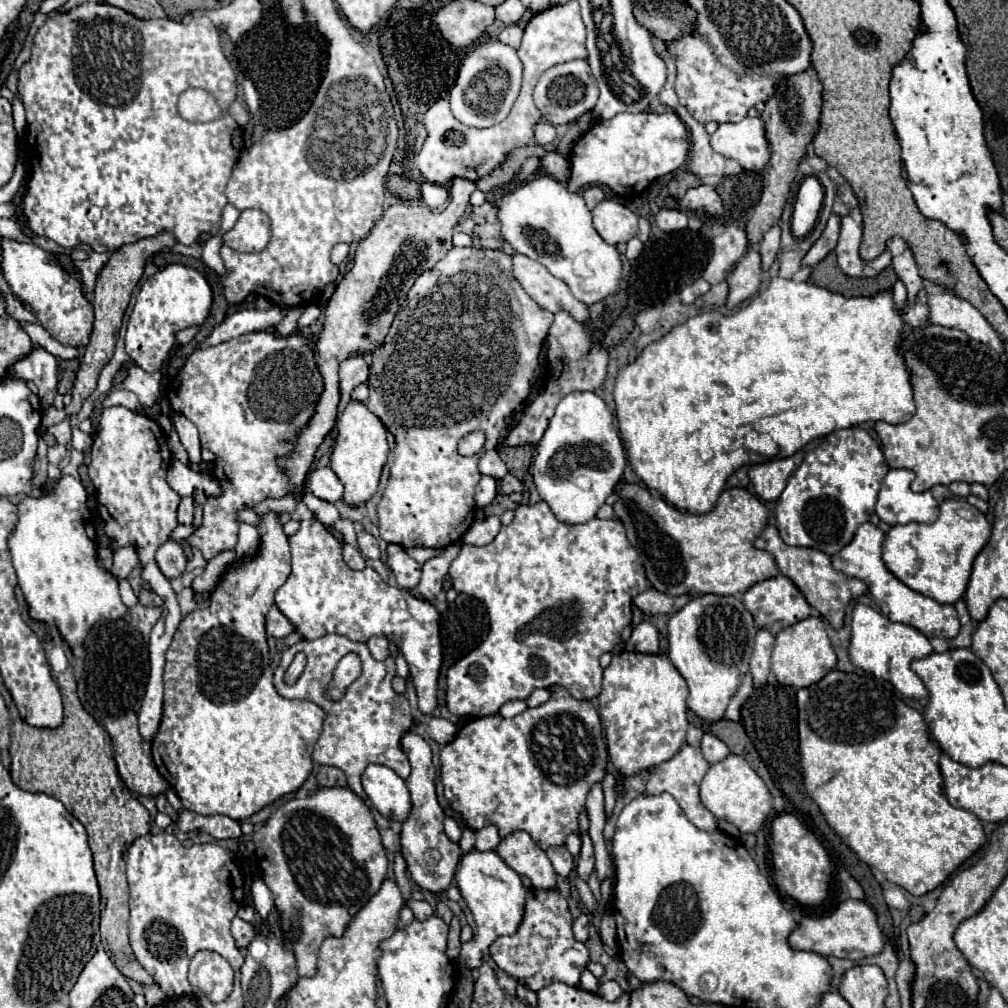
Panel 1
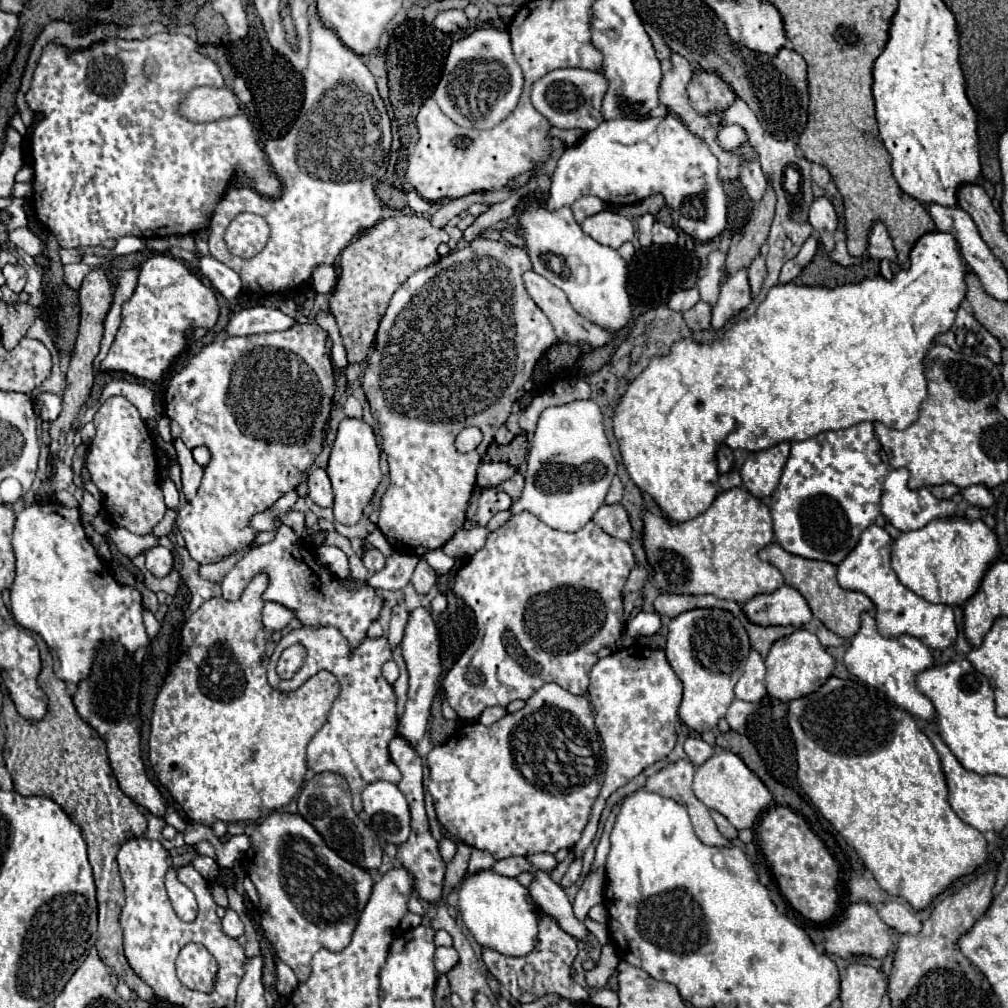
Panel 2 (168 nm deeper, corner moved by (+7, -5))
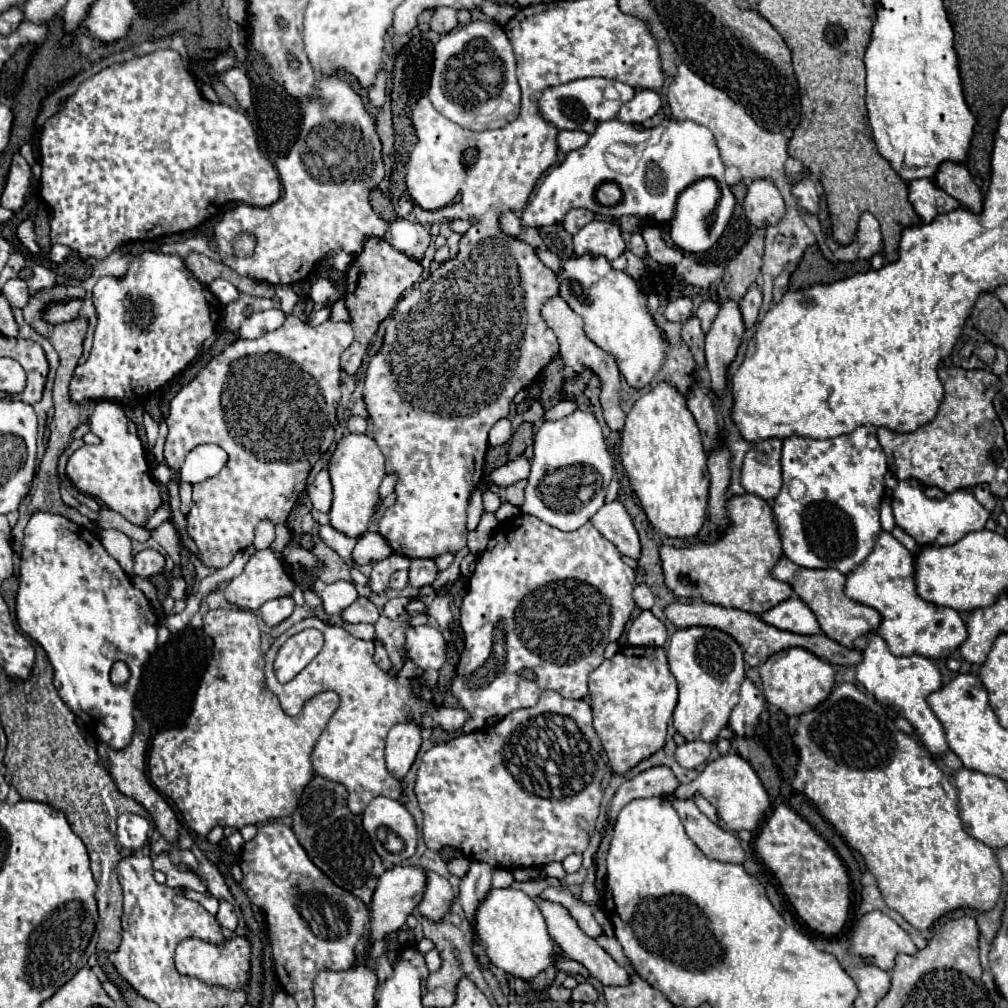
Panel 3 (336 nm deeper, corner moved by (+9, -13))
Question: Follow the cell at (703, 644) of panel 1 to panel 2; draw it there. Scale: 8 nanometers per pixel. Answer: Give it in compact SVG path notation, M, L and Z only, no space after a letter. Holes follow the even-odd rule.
M686 611L670 621L664 651L668 663L684 685L684 699L680 703L682 723L698 733L716 729L718 721L734 701L734 685L744 673L750 653L750 641L742 623L730 611Z

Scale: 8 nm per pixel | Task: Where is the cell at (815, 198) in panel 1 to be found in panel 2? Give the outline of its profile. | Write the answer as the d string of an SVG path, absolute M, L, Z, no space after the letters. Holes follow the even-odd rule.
M788 167L784 171L784 187L786 191L796 191L796 187L800 187L800 173Z

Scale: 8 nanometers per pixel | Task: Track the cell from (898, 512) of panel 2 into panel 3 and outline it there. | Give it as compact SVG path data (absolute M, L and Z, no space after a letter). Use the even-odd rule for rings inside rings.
M916 479L898 481L892 491L892 511L896 525L906 531L914 541L918 541L918 545L952 545L972 531L982 531L986 521L990 519L990 513L974 499L970 491L954 491L942 501L936 501L924 495L922 485Z

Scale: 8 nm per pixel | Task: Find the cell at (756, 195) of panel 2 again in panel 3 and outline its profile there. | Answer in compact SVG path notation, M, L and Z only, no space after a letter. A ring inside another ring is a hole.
M760 179L748 185L748 193L744 199L744 211L752 225L770 225L778 223L784 215L784 201L774 183Z

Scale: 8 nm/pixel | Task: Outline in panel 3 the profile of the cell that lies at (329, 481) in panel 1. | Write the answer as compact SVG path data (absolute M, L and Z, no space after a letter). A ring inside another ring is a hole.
M326 469L316 473L314 481L308 487L308 497L310 497L312 507L316 511L322 511L322 513L330 511L330 505L332 505L332 485L330 485L330 477L328 477Z

